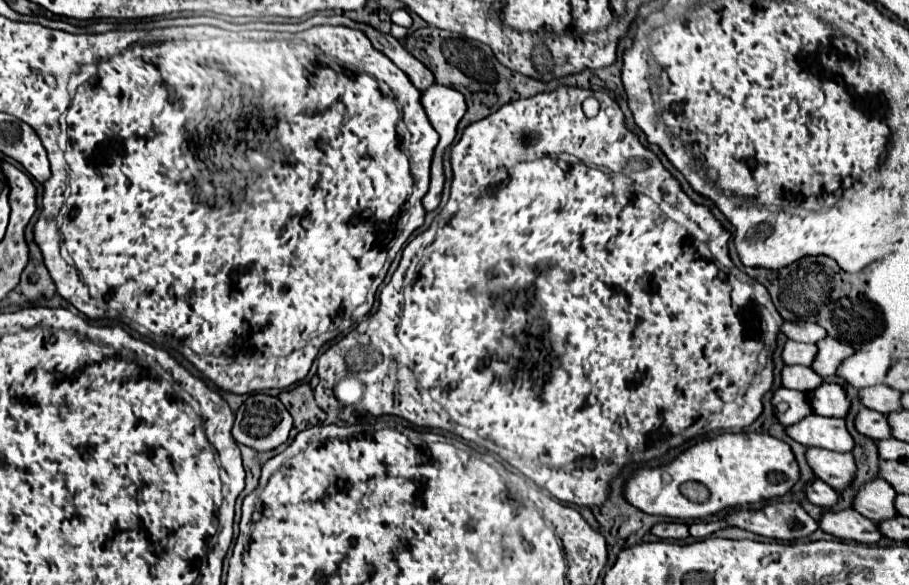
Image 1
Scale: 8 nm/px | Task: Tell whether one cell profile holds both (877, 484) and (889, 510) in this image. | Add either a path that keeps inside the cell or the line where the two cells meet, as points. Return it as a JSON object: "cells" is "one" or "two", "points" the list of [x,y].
{"cells":"one","points":[[881,497]]}

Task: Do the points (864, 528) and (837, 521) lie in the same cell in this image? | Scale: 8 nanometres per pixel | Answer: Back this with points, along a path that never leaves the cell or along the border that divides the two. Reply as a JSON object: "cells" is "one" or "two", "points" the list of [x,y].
{"cells":"one","points":[[855,525]]}

